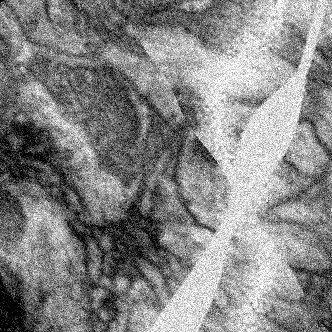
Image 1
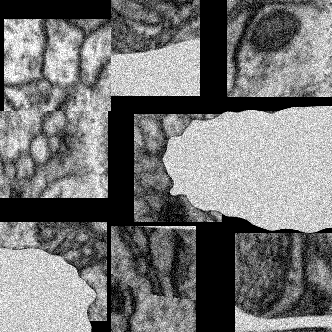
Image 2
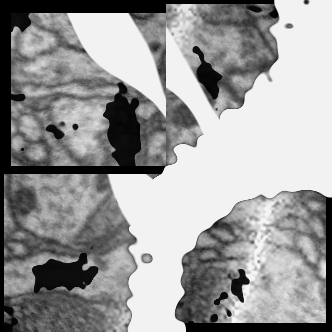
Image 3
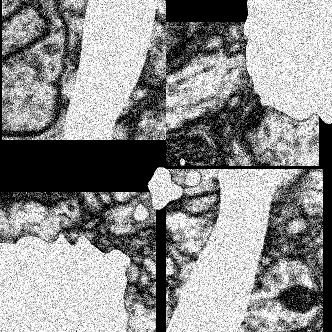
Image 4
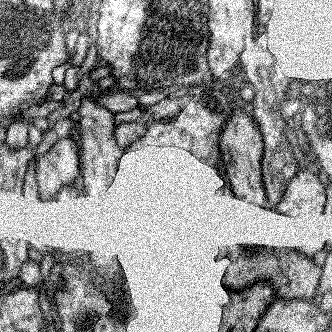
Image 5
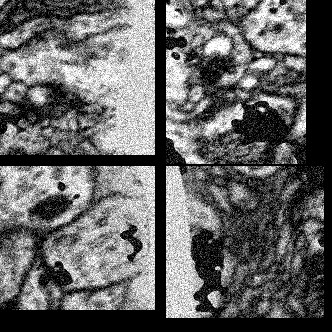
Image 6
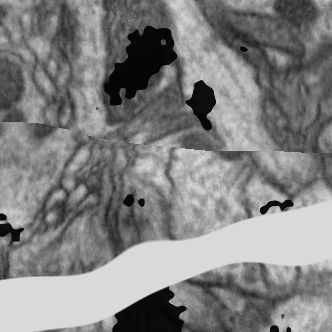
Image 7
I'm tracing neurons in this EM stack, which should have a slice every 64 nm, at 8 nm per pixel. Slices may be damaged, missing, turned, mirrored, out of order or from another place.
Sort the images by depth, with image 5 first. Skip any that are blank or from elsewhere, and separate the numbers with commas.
5, 4, 3, 7, 1, 2, 6

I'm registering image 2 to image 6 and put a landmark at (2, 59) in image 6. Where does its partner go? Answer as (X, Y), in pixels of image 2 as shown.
(2, 147)

